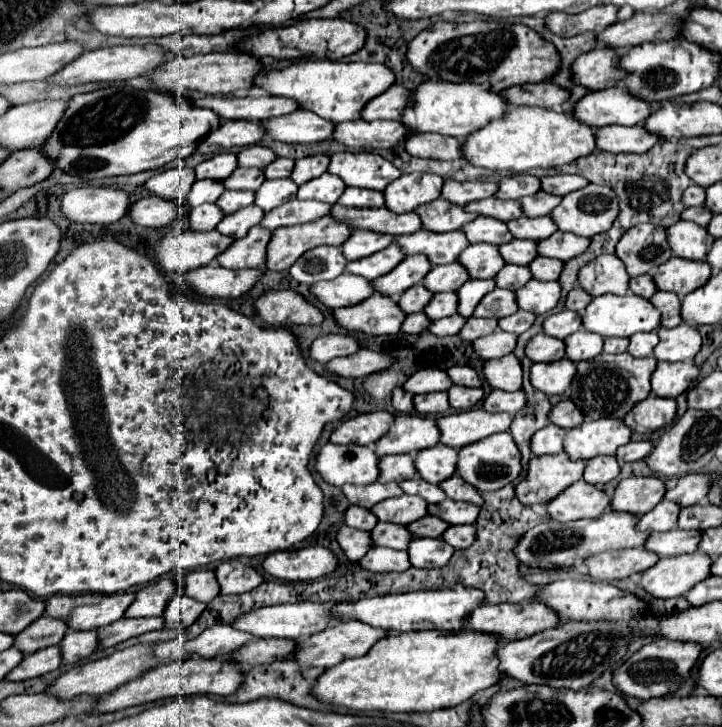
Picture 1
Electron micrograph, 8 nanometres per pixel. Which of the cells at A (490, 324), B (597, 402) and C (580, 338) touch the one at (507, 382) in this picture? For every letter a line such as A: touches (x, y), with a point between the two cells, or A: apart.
A: apart
B: apart
C: apart

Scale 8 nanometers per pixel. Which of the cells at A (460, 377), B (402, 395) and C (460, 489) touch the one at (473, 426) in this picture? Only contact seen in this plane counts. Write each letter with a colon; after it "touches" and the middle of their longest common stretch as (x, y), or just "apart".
A: apart
B: apart
C: apart

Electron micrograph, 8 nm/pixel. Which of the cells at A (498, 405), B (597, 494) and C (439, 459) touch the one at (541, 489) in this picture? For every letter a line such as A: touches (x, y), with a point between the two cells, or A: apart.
A: apart
B: touches (562, 490)
C: apart

